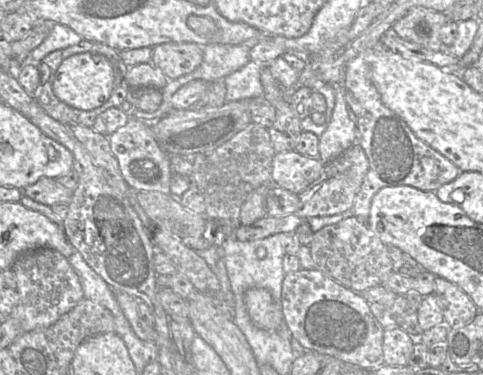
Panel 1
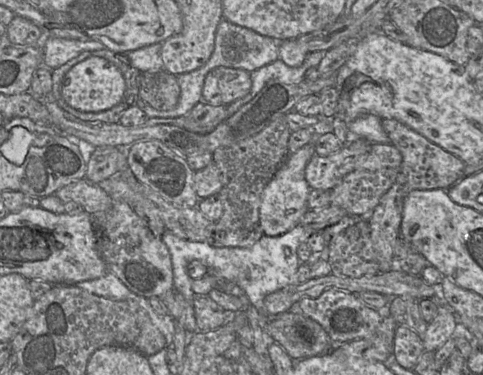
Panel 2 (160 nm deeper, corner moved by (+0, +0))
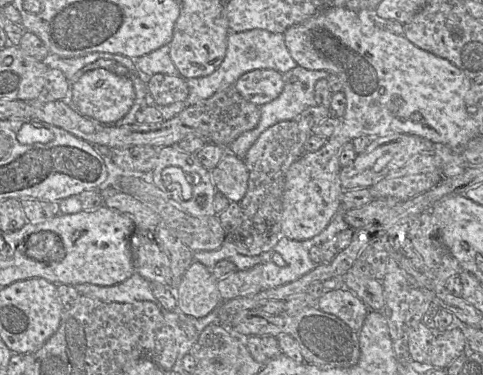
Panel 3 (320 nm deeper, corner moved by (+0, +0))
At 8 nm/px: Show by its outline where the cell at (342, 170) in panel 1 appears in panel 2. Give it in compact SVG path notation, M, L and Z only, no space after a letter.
M373 143L370 151L358 160L355 169L330 191L330 206L338 206L349 215L369 218L382 196L394 184L401 163L401 153L391 143Z

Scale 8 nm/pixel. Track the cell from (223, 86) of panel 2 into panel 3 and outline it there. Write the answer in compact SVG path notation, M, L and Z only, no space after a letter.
M258 69L243 74L233 86L242 98L261 107L280 96L285 81L278 71Z

